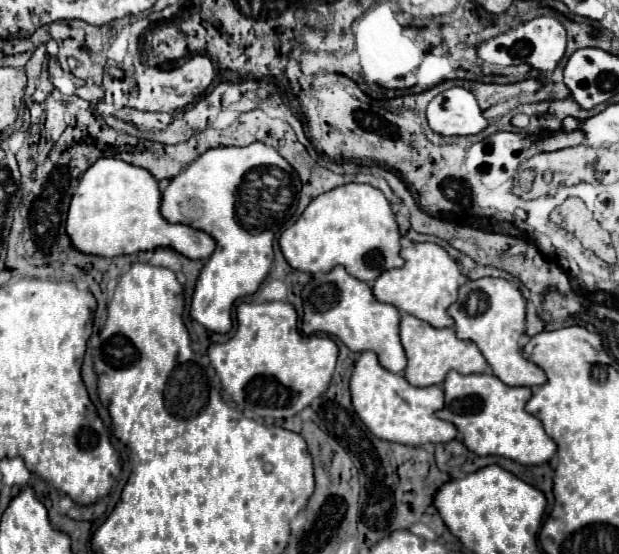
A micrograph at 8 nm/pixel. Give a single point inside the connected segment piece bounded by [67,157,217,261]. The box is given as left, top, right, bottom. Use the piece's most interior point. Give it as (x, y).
(115, 211)

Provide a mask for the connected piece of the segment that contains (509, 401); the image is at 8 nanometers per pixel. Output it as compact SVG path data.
M449 371L443 389L445 407L437 417L451 421L463 435L467 449L475 455L501 455L521 465L541 465L555 455L555 441L547 437L541 421L525 411L525 403L531 399L529 387L509 387L493 373L461 375L457 371Z

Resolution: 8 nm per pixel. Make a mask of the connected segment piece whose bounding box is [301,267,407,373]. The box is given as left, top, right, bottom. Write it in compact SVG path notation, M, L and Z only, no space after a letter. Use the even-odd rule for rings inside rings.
M335 267L329 273L313 275L313 281L303 289L303 303L303 333L329 333L339 337L355 353L373 351L381 357L381 365L391 373L401 373L407 367L405 349L399 339L401 313L389 303L377 303L369 283L351 277L343 267Z

